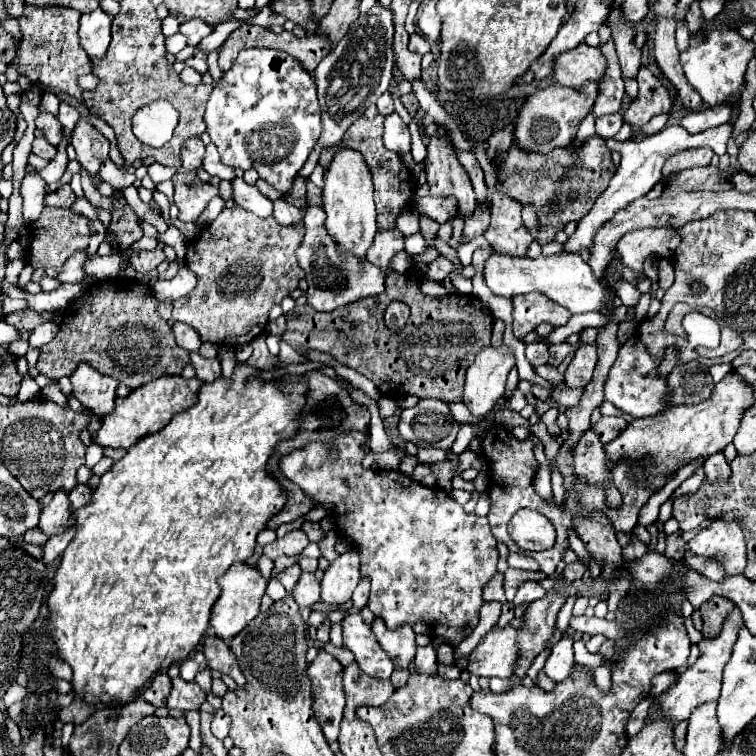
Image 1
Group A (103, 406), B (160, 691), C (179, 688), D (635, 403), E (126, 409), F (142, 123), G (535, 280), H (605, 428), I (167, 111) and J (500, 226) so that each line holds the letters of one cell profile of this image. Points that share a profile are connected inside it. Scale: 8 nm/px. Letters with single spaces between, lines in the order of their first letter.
A
B
C
D
E
F I
G
H
J

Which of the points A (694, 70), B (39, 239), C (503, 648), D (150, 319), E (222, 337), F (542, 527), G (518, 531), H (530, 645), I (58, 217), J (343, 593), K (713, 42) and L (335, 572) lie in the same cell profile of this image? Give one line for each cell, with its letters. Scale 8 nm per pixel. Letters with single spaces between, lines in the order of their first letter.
A K
B I
C
D
E
F G
H
J L

